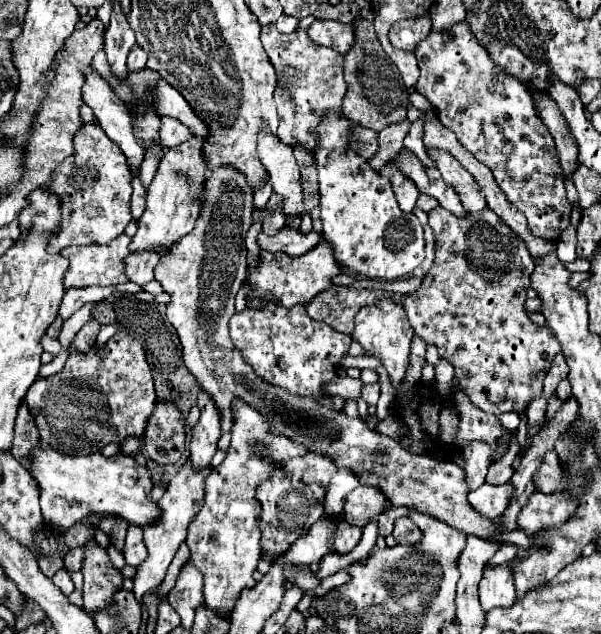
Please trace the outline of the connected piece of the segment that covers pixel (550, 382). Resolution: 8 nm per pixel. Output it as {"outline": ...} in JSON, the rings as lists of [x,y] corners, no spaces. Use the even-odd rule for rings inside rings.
{"outline":[[[557,355],[549,367],[549,373],[545,375],[545,385],[543,385],[543,395],[545,399],[549,399],[553,393],[555,393],[555,387],[561,379],[565,379],[569,373],[567,365],[565,365],[565,359],[561,355]]]}

